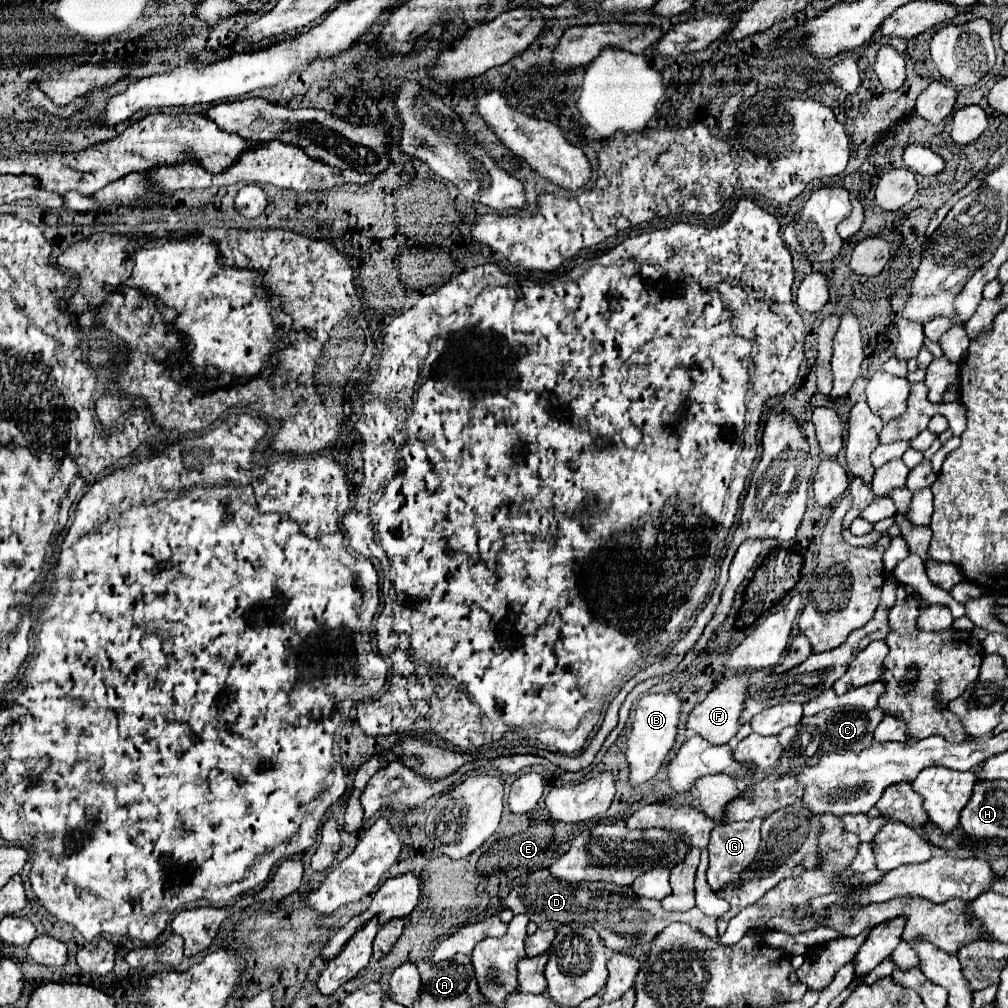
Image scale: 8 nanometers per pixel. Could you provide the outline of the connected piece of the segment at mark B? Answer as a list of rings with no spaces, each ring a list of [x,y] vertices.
[[[660,692],[660,694],[646,694],[638,706],[636,706],[636,716],[632,724],[632,734],[628,738],[628,750],[626,758],[630,764],[630,784],[642,784],[650,780],[662,762],[666,760],[668,752],[672,750],[676,736],[678,736],[678,722],[680,722],[680,710],[682,702],[678,694],[674,692]]]

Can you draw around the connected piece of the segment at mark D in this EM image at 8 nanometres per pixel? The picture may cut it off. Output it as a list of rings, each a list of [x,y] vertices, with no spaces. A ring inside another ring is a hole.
[[[536,870],[528,874],[522,884],[514,886],[510,894],[502,898],[502,908],[512,910],[514,914],[526,914],[538,924],[538,928],[556,928],[558,924],[568,922],[588,922],[600,934],[608,950],[628,950],[638,944],[648,948],[654,936],[672,922],[690,924],[690,928],[696,928],[712,940],[718,940],[716,918],[706,916],[696,906],[688,912],[668,912],[662,908],[660,900],[636,896],[630,886],[618,886],[612,882],[570,884],[550,876],[546,870]]]

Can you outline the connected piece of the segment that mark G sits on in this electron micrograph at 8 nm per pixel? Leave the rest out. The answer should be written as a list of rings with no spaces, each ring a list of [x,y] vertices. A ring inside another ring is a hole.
[[[760,818],[748,820],[748,822],[736,822],[736,824],[722,824],[712,830],[712,838],[708,844],[710,852],[710,864],[706,870],[708,884],[714,892],[722,890],[724,886],[740,886],[740,874],[744,874],[750,864],[756,860],[756,852],[760,846]]]

